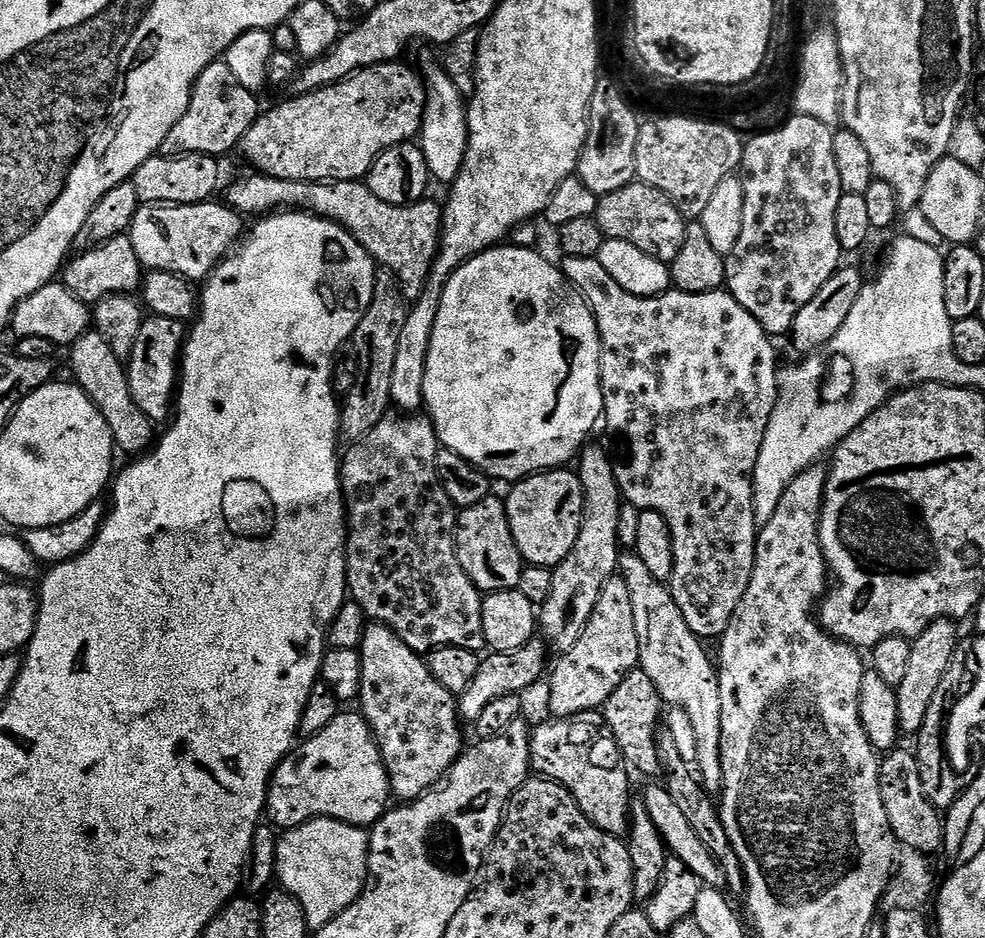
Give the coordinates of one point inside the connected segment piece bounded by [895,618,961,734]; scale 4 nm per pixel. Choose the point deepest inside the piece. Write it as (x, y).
(932, 652)

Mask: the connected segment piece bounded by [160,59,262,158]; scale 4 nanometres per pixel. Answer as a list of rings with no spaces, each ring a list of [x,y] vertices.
[[[218,59],[197,78],[192,87],[190,106],[182,118],[178,118],[178,126],[166,134],[166,142],[162,142],[160,152],[166,156],[185,156],[186,154],[206,154],[224,158],[231,148],[235,149],[240,140],[254,126],[257,116],[262,111],[257,93],[246,90],[238,77],[230,70],[223,59]]]

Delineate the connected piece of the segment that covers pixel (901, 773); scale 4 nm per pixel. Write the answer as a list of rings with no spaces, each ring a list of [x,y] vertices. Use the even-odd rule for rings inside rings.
[[[897,746],[881,759],[880,789],[897,841],[901,845],[913,844],[920,852],[939,853],[944,842],[945,817],[926,794],[915,751]]]

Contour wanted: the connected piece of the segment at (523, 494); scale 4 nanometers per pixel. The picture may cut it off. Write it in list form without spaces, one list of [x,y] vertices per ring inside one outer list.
[[[561,466],[526,476],[513,483],[512,493],[506,496],[510,534],[514,534],[514,542],[525,565],[553,569],[568,557],[570,550],[574,550],[574,542],[578,542],[584,517],[584,491],[579,475],[568,470]]]

